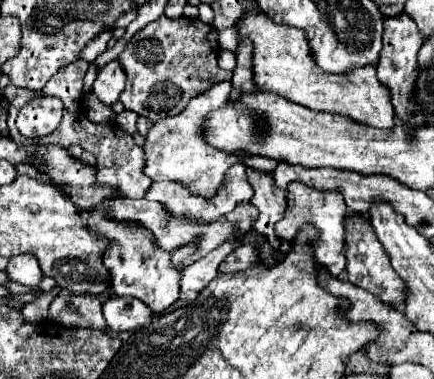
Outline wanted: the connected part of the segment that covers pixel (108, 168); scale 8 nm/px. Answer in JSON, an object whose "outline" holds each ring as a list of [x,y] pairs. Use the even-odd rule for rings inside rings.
{"outline":[[[76,59],[74,63],[62,67],[48,83],[46,83],[46,95],[58,95],[64,103],[64,115],[62,115],[62,123],[58,125],[58,131],[42,137],[36,141],[36,145],[60,145],[60,147],[70,147],[70,145],[80,145],[84,151],[90,151],[96,155],[98,163],[98,173],[96,179],[100,183],[108,183],[114,185],[118,191],[122,191],[122,195],[126,197],[144,197],[148,187],[152,185],[152,181],[142,173],[144,169],[144,151],[132,141],[132,137],[122,131],[118,125],[108,123],[108,125],[96,125],[86,117],[86,111],[82,107],[82,103],[76,101],[76,97],[82,93],[82,75],[86,75],[88,71],[88,61],[84,59]]]}

